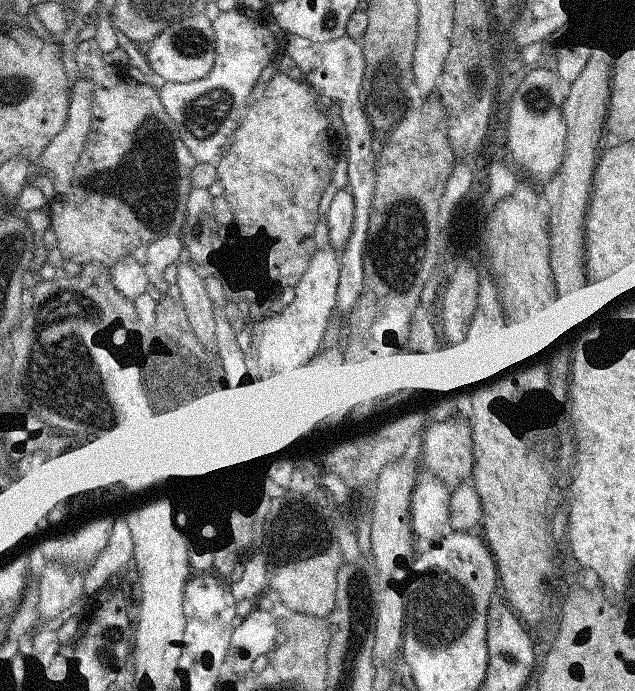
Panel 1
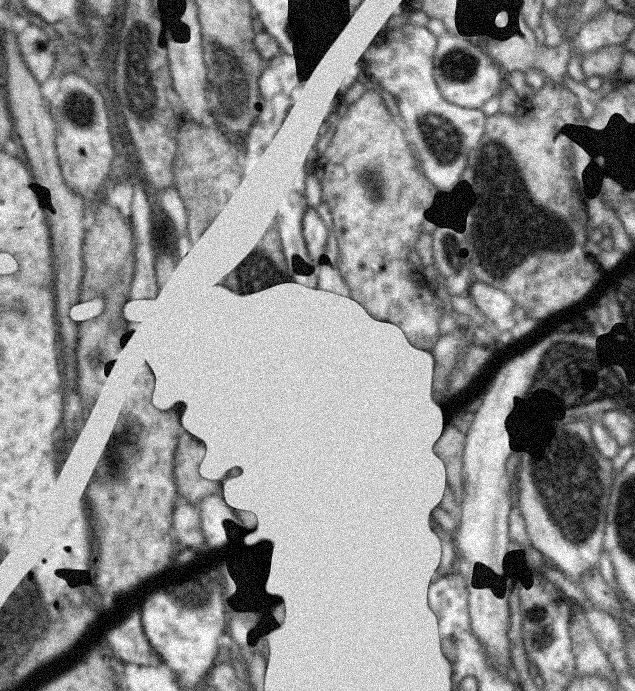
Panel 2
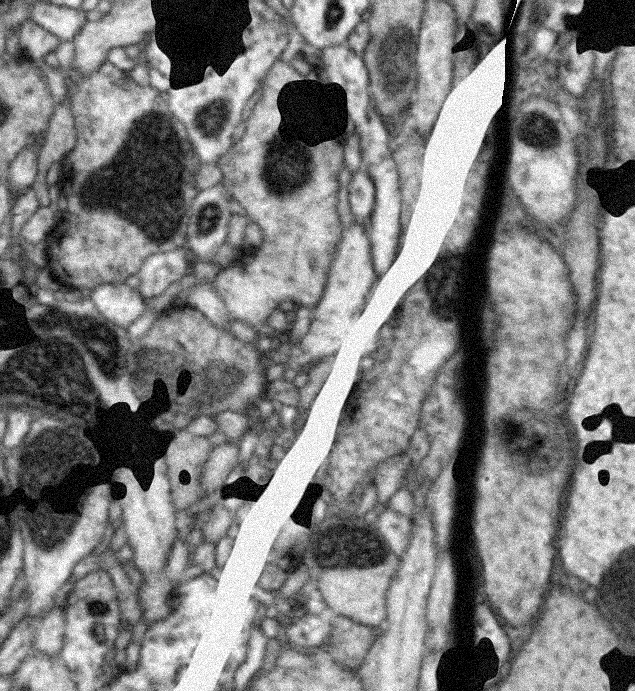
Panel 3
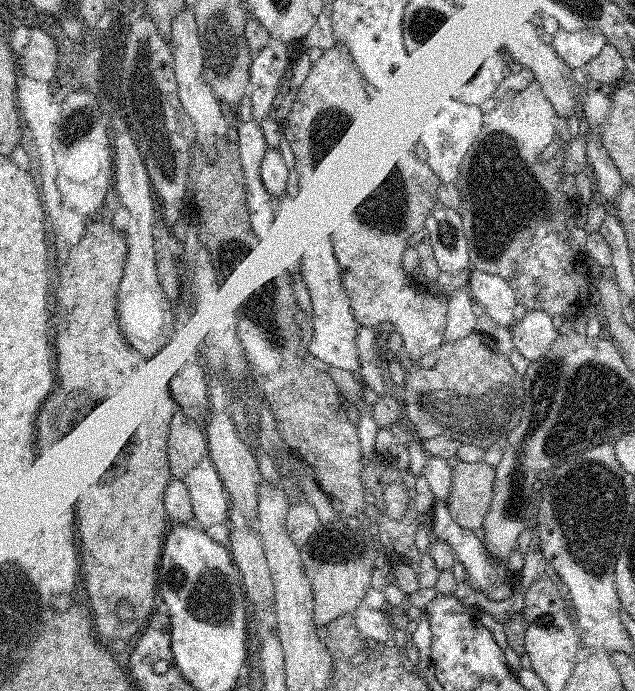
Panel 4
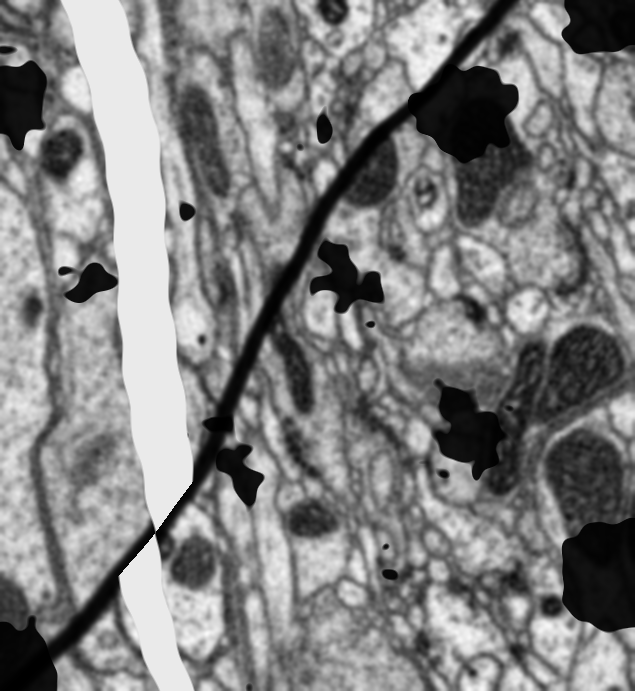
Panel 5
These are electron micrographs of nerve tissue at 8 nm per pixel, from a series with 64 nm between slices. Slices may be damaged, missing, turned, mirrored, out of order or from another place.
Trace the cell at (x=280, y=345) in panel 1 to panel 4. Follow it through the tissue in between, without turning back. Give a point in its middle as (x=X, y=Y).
(x=335, y=328)

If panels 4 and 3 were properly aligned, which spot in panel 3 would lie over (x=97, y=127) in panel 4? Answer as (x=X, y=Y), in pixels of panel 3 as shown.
(x=526, y=142)

